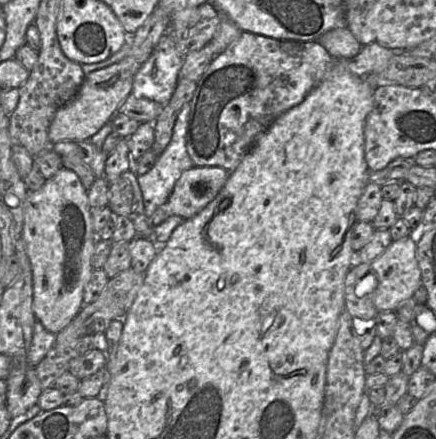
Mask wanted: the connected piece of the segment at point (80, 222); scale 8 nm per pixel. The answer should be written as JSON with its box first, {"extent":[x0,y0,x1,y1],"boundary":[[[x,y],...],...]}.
{"extent":[23,167,97,334],"boundary":[[[62,167],[55,176],[45,181],[41,189],[28,192],[24,203],[23,238],[32,270],[32,309],[35,318],[46,330],[57,334],[83,306],[84,289],[93,272],[92,257],[97,241],[97,235],[92,231],[88,190],[74,171]]]}

